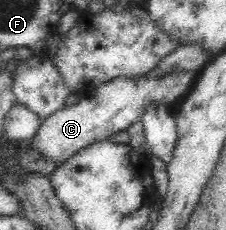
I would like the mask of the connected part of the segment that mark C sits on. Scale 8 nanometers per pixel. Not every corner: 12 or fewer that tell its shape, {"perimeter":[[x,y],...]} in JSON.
{"perimeter":[[197,71],[117,76],[41,120],[28,150],[60,166],[172,104]]}

